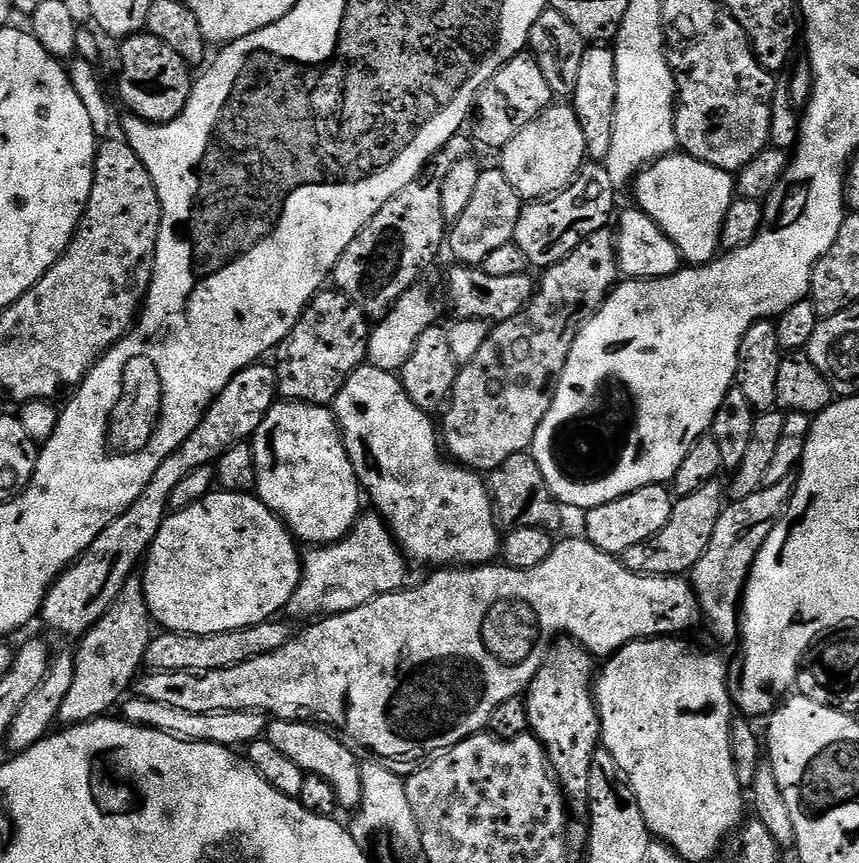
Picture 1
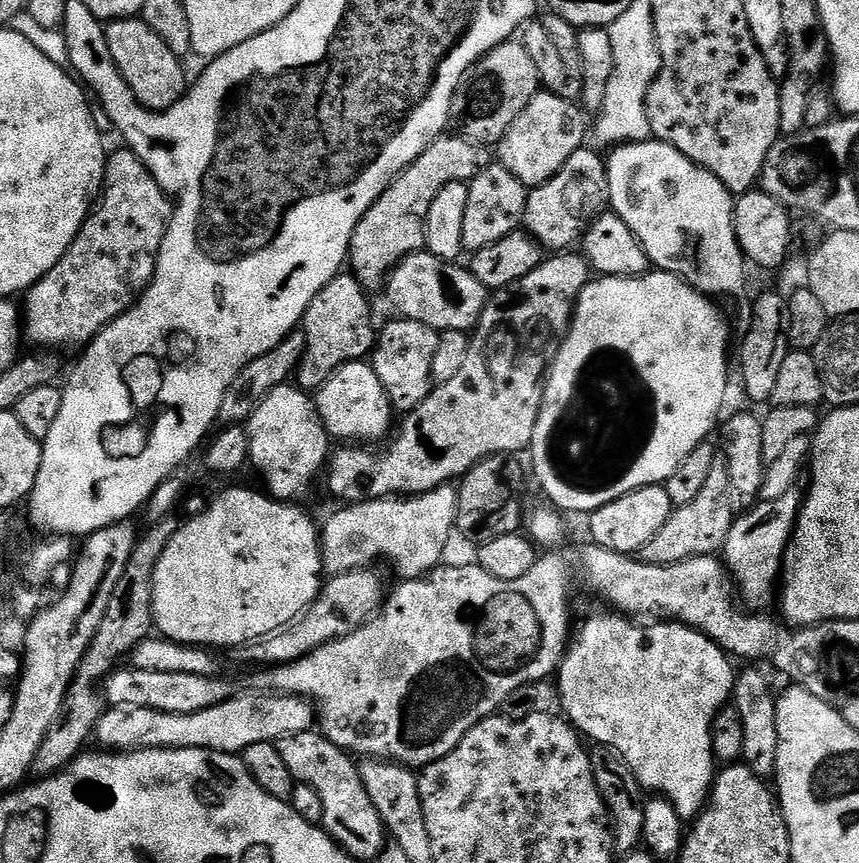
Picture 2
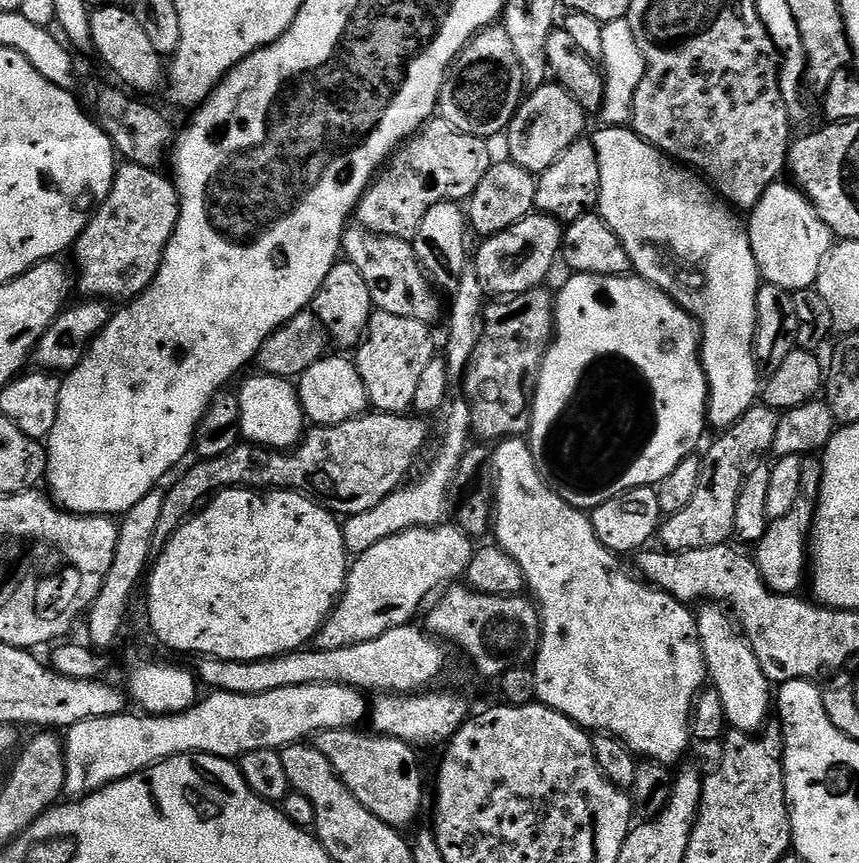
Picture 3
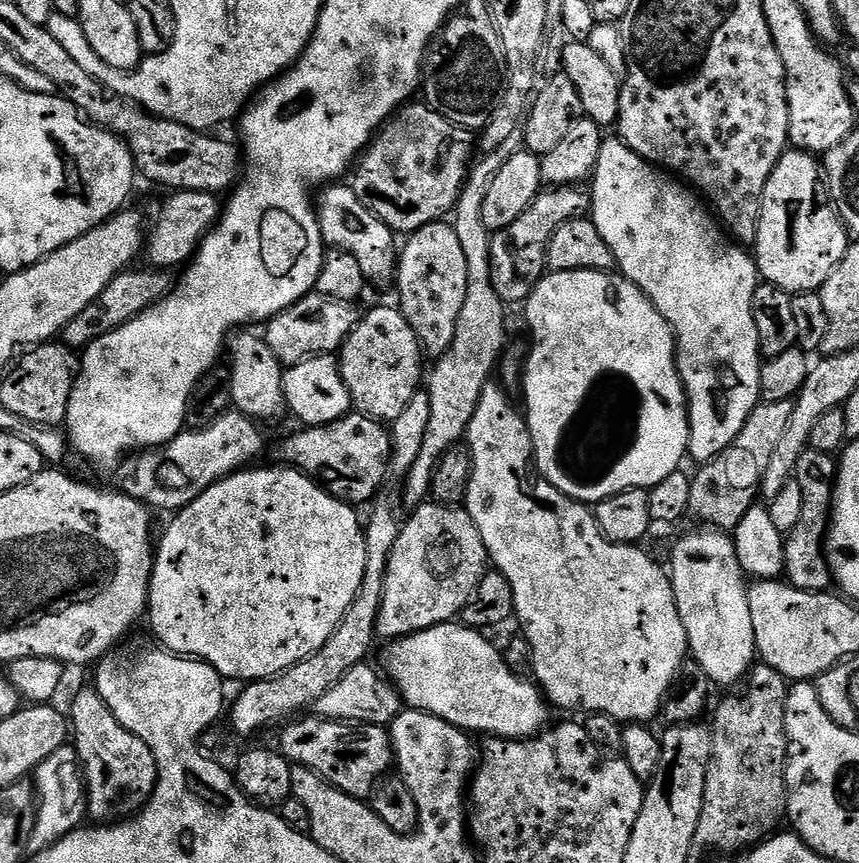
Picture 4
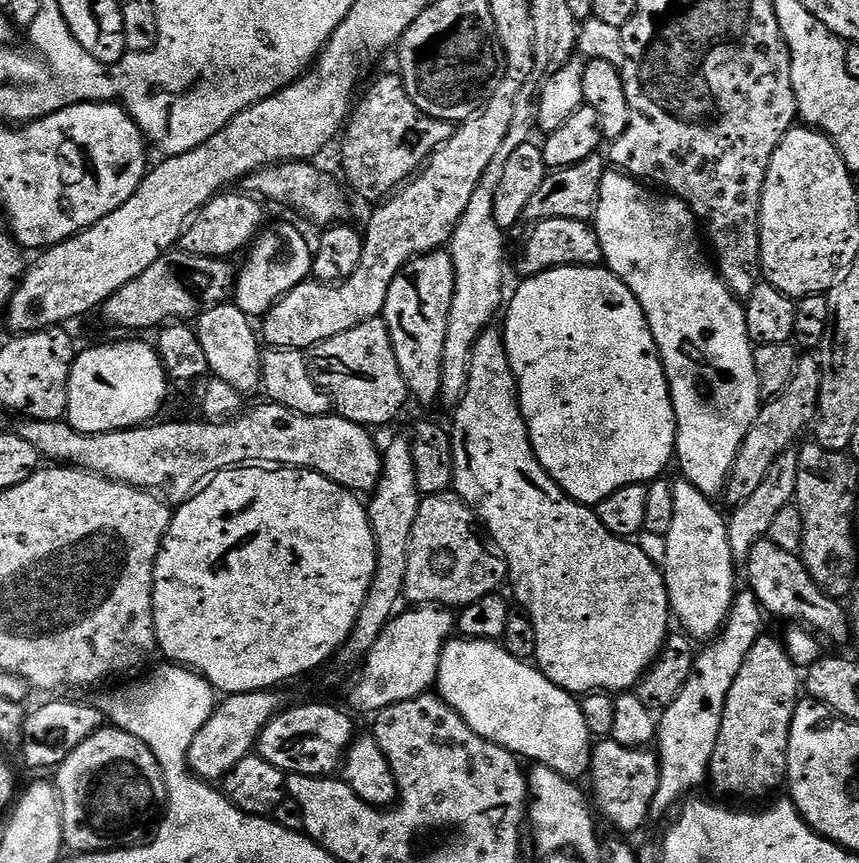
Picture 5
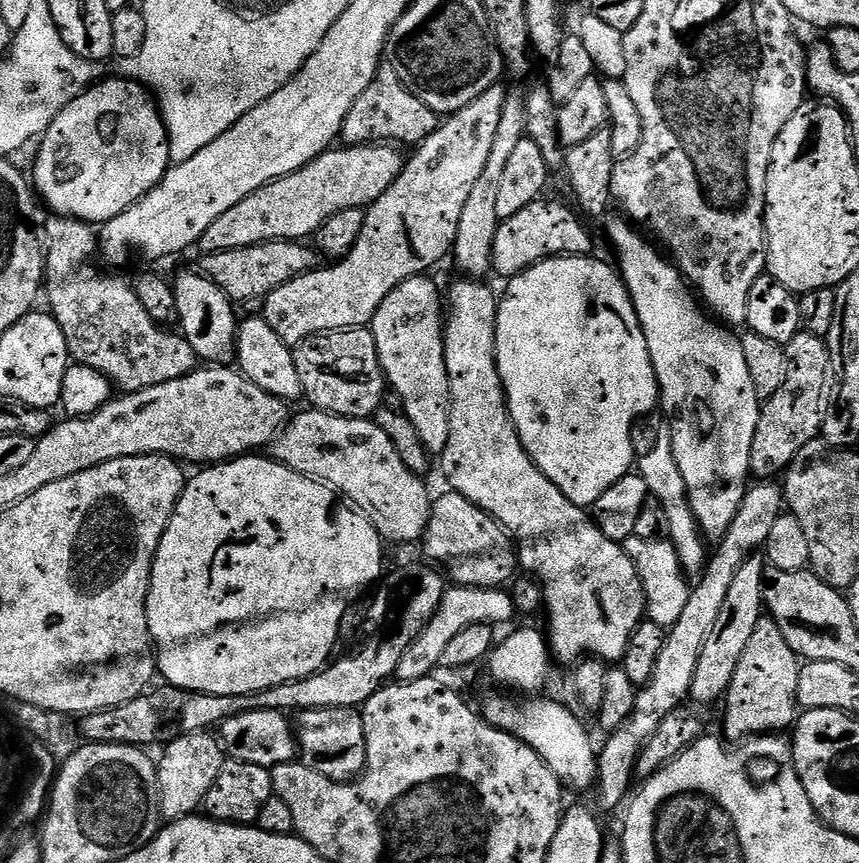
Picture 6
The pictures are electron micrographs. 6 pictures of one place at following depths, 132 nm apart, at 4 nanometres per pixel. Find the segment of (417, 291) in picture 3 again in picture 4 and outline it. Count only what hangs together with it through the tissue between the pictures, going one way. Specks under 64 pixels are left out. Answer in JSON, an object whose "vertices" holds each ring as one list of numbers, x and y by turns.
{"vertices":[[333,183,331,186,325,187,320,194,320,200,318,196,314,207,325,245,338,252,354,254,358,266,362,266,362,274,369,285,391,285,396,279,398,263,397,237,392,228,386,226,386,222,382,222,382,218,370,214,370,210,366,210,366,206,362,206,362,202,358,202,358,194,354,194,354,190,347,183]]}

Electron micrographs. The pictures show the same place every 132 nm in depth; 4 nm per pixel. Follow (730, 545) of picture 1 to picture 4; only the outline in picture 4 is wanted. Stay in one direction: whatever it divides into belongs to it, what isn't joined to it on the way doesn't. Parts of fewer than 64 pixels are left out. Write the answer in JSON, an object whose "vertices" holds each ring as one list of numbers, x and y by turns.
{"vertices":[[807,451,798,458,794,479,802,486,802,518,784,542,784,576,798,590,827,592,833,587,832,571,824,554,824,542,832,519,832,491,836,489,837,461,829,453]]}

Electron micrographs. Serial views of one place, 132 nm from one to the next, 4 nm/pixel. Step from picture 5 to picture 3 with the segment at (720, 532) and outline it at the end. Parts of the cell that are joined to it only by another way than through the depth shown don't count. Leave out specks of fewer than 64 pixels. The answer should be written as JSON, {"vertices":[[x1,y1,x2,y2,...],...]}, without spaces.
{"vertices":[[708,602,701,608,704,609,695,613,700,645,704,651,711,687,722,694,722,710,726,710,728,728,737,732,759,733,769,723,768,715,774,712,773,681,766,678,733,613,720,602]]}

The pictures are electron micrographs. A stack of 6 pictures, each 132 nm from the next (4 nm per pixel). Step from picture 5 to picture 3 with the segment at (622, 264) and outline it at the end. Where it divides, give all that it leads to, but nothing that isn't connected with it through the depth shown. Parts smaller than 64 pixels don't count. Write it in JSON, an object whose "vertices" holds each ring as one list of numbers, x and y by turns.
{"vertices":[[600,126,590,139,594,150,598,150,598,214,618,234,622,246,626,246,632,272,667,292,699,324,700,361,708,379,707,423,716,430,727,430,757,403,762,392,762,377,756,365,756,295,762,277,754,262,745,221,736,217,739,215,732,205,705,177,665,156,653,144,647,144,631,127]]}

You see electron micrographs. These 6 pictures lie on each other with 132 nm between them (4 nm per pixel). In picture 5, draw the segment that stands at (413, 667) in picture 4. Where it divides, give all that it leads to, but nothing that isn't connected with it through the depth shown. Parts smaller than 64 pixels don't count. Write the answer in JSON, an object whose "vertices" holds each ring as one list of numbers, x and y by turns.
{"vertices":[[449,640,442,650,434,688,439,699,455,710,474,734,513,752,517,758,536,760,532,762,562,774,567,780,589,775,590,733,586,718,582,718,580,700,554,686,529,661,506,654,503,643]]}

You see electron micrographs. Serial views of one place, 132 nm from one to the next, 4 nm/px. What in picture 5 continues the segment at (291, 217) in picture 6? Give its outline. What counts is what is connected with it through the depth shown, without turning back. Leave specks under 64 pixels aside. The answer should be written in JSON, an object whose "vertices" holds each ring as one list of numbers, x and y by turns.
{"vertices":[[225,190,196,211,196,215,189,220,188,227,180,236,179,247,199,256,235,257,235,252,243,253,265,227,263,206,265,207,251,194,240,190]]}

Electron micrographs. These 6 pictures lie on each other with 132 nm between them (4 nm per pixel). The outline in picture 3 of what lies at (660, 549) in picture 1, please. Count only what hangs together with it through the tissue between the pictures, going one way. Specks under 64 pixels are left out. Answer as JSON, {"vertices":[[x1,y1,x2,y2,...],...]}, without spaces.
{"vertices":[[762,402,752,405,746,414,737,424,731,428,721,431,720,436,708,448,708,453,703,453,700,462,700,477,698,478,698,491,694,494,694,499,678,514,667,517,658,529,658,540,661,540,663,547,670,552,685,552,686,550,706,550,706,546,718,546,727,544,734,536,734,516,738,510,738,498,742,494,745,480,748,479,750,469,761,459,763,452,772,452,774,434,778,430,778,422,781,413,774,408,767,408]]}

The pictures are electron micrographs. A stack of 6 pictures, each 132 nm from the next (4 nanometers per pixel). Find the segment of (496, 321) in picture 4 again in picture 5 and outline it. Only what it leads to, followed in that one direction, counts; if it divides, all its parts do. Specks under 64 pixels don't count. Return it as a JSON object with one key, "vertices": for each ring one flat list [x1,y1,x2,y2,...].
{"vertices":[[529,82,522,86,520,96,514,102,514,122,510,122,510,131,506,133,506,138,502,141,502,146,498,150,498,154,494,154,494,159,490,161,490,166,486,166,486,174,482,174,482,179,478,181,478,187,474,189,473,196,470,197,470,202,466,205,466,210,462,213,462,218,458,222,458,226,454,230,450,241,450,251,452,253,452,261,454,262,454,302,450,302,450,318,446,322,446,342,444,343,444,349,442,350,442,382,440,383,440,399,439,403,449,404,449,406,455,406,460,403,460,400,464,396,466,390,466,382,468,381,468,371,470,370,470,358,472,357,472,347,474,342,478,342,478,338,495,320,492,320,496,316,496,311,501,311,502,305,506,300,506,292,504,296,504,236,506,236,505,229,498,226,498,222,494,222,494,194,498,192,498,182,502,178,502,169,506,167,506,161,510,158,510,154,514,154,514,150,518,150,518,146,529,143,533,139,532,132,536,128,536,100,540,97,540,84,536,82]]}

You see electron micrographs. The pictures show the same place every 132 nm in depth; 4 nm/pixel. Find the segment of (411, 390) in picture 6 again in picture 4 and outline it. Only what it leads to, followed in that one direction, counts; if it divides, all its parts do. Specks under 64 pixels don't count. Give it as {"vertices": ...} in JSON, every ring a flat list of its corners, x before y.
{"vertices":[[448,222,427,224,407,237,408,245,403,245,398,256,394,288,400,291,398,307,416,335,421,349,430,354,429,357,441,356,454,342,454,330,458,330,458,318,462,314,462,302,466,302,466,253,462,250,462,242,458,242,455,227]]}

